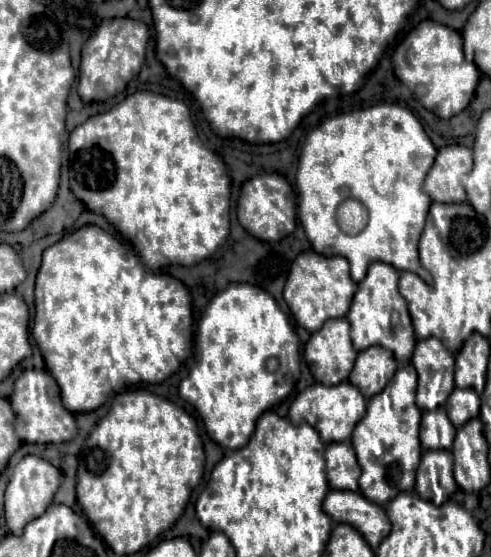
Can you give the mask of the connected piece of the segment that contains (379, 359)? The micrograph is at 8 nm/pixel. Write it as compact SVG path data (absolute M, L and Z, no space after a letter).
M371 346L359 352L349 382L355 384L355 388L359 388L359 392L363 392L363 396L367 396L369 400L371 396L383 392L387 382L393 378L395 370L397 362L393 354L379 346Z

